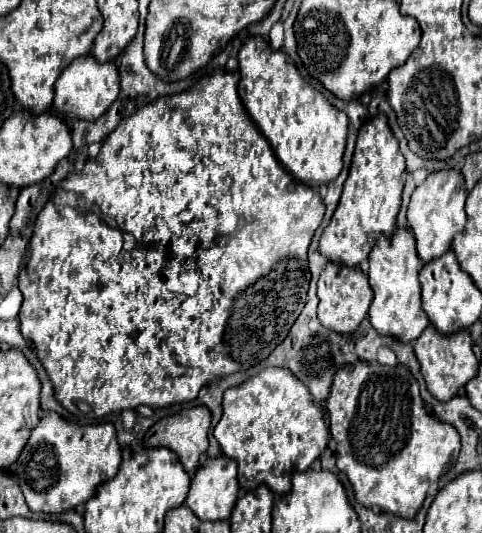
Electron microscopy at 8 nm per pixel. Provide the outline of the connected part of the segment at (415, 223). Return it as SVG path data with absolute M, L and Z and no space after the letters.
M458 168L432 172L420 186L416 186L408 206L408 226L414 232L418 256L422 262L430 262L442 256L446 250L450 250L454 236L462 232L466 224L464 202L466 202L466 188L462 172Z

